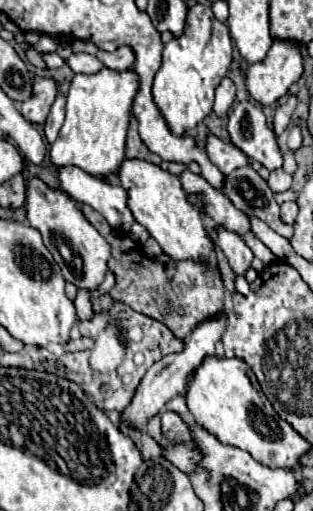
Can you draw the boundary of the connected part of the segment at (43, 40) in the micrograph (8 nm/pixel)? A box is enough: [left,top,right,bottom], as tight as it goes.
[32,35,58,55]

